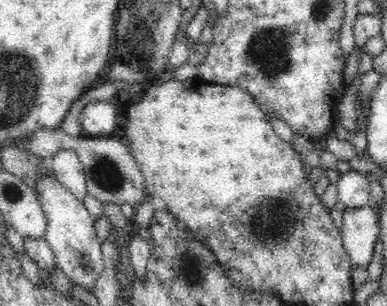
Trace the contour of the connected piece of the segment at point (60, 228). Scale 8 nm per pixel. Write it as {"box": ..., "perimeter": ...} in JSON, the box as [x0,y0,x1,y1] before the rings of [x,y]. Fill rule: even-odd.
{"box":[36,168,104,289],"perimeter":[[[51,168],[36,179],[37,196],[44,214],[46,214],[46,233],[44,239],[56,256],[56,263],[67,275],[73,285],[93,289],[97,277],[104,267],[104,258],[100,241],[96,239],[95,220],[88,214],[83,202],[62,185]]]}

